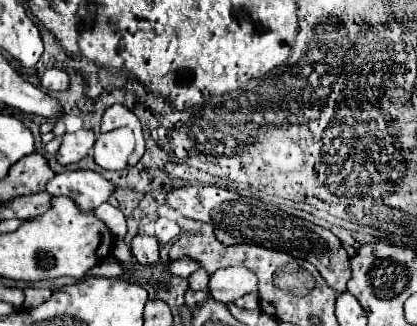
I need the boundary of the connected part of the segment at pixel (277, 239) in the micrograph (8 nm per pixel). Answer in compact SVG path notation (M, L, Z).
M202 185L180 187L166 195L166 203L172 209L180 211L184 217L212 223L212 227L216 229L216 237L224 245L254 243L254 245L286 251L294 257L298 257L298 249L302 249L304 259L314 263L314 267L320 271L320 275L336 293L346 291L346 281L350 279L350 265L348 265L350 255L340 247L338 237L324 227L318 227L310 221L288 215L286 211L274 205L268 205L264 201L242 197L238 193L220 189L220 187L202 187Z

